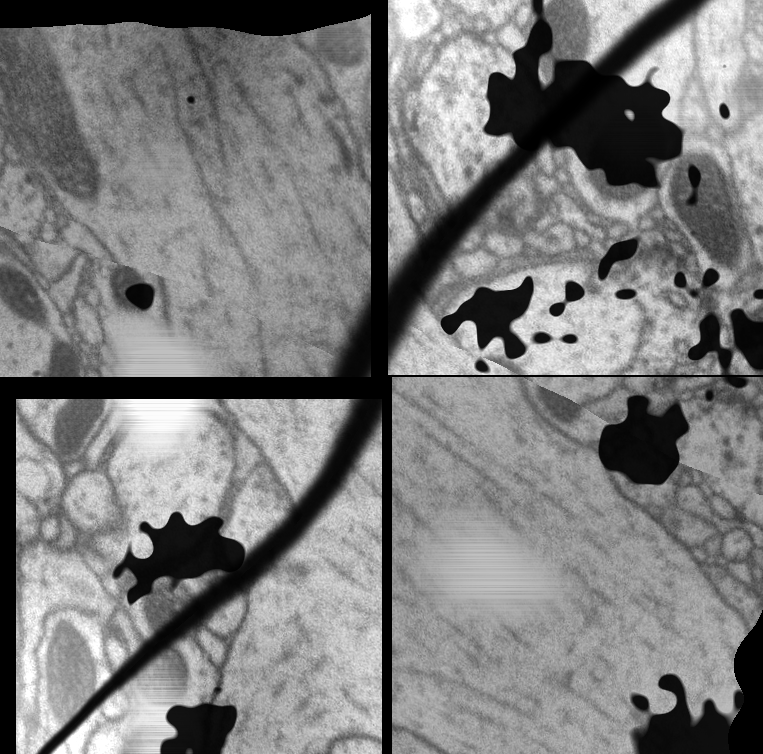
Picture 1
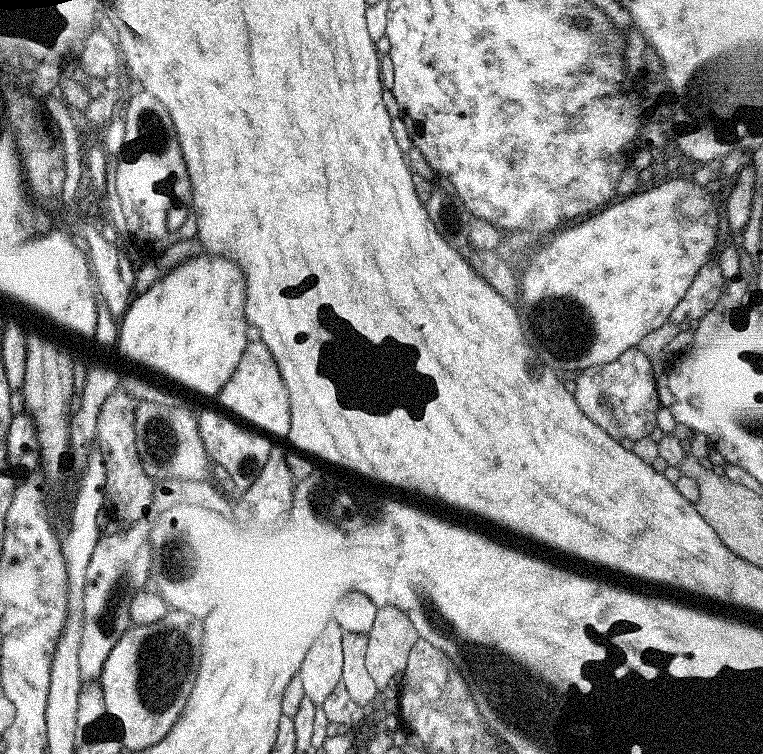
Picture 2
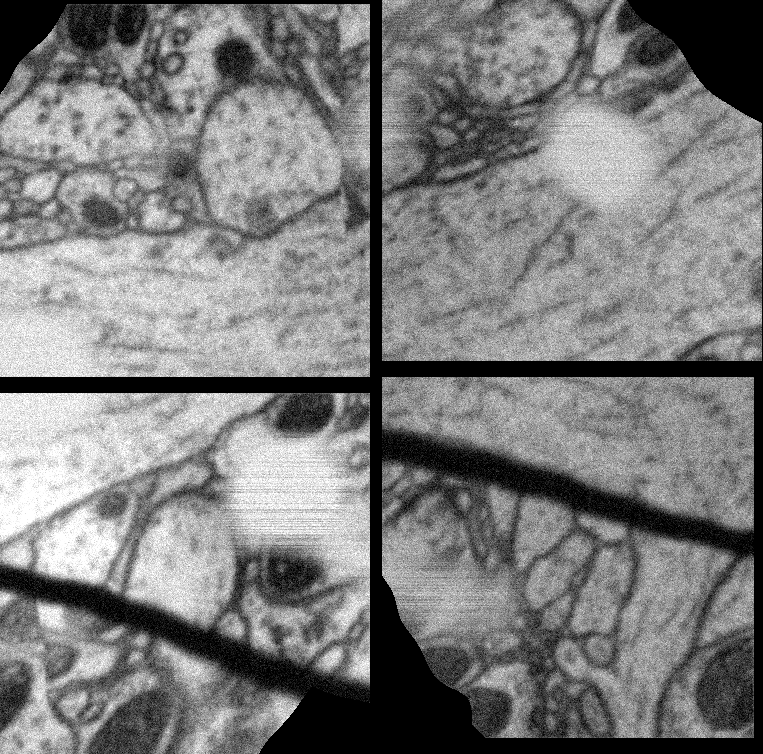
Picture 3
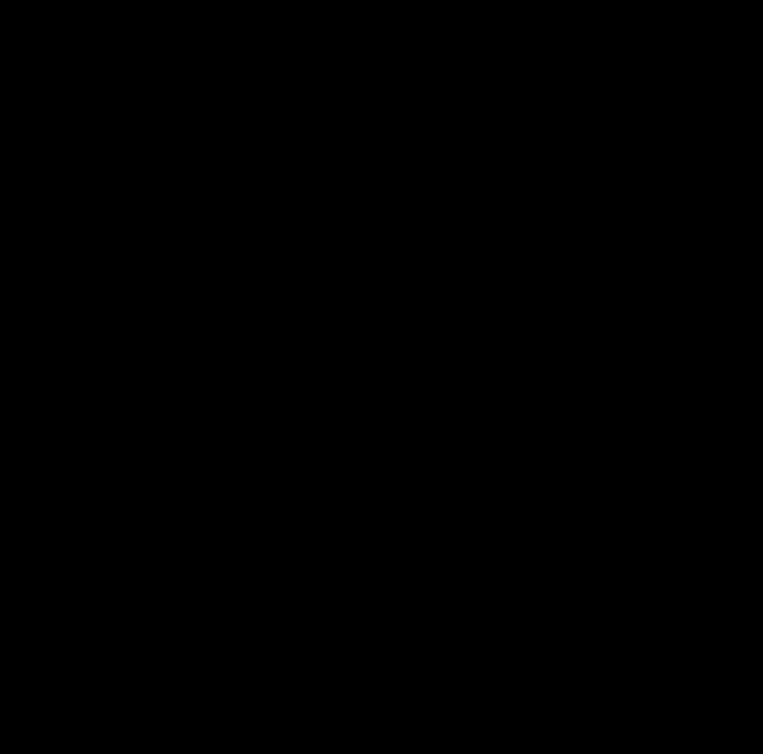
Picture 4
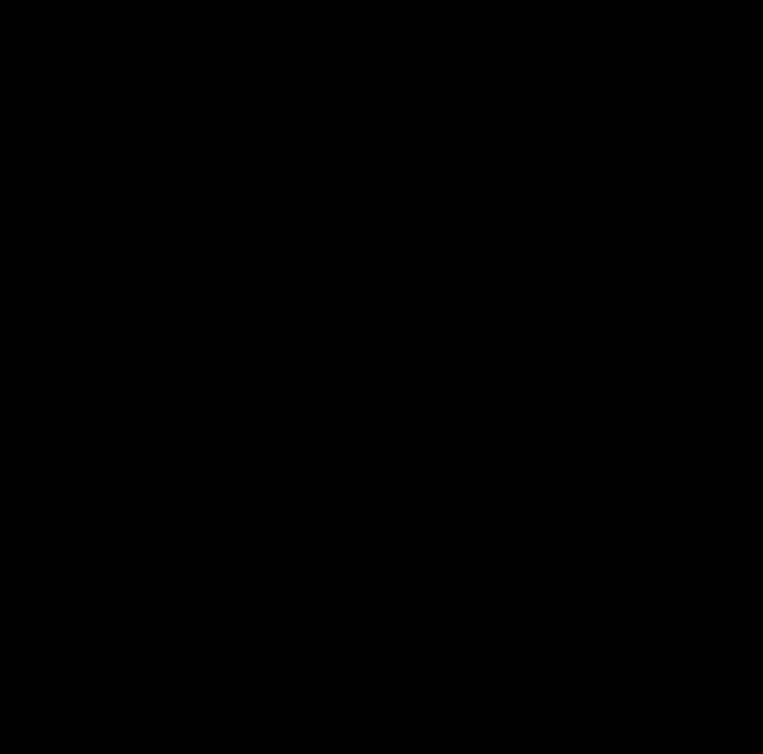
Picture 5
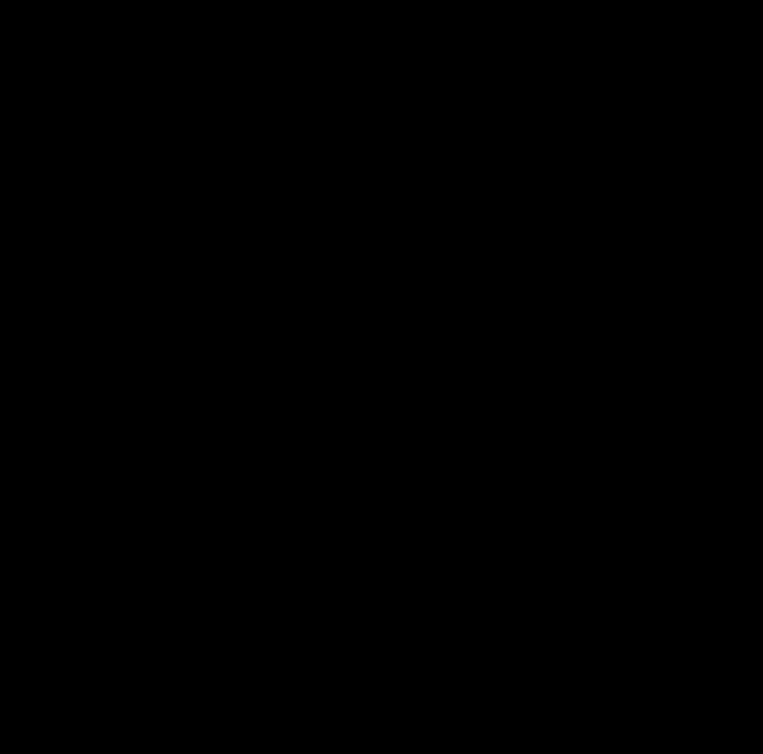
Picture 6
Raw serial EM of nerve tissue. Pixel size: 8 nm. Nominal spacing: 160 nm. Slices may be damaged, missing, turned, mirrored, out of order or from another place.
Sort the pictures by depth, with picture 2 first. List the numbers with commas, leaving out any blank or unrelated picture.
2, 1, 3

